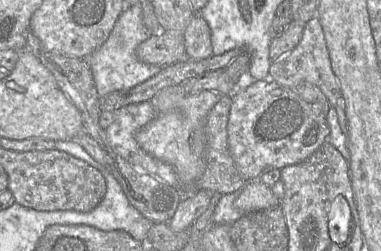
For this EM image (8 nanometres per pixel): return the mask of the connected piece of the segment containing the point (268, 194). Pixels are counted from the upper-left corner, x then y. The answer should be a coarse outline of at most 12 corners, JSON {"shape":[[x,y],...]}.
{"shape":[[255,180],[236,195],[245,213],[281,206],[270,187]]}

